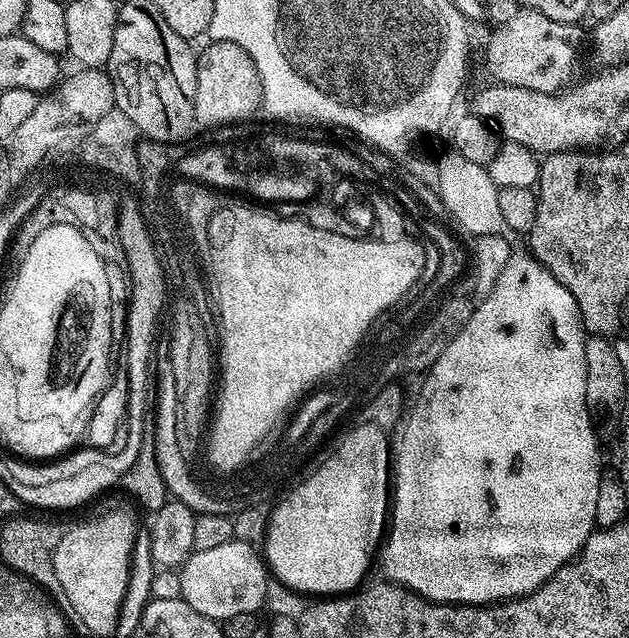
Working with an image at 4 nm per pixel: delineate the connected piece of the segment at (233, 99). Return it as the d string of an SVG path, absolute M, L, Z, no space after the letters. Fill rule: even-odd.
M210 41L197 54L194 119L199 126L242 123L262 104L262 80L244 47L231 41Z

